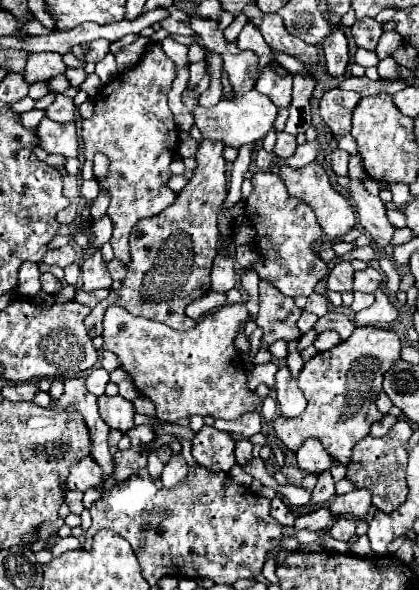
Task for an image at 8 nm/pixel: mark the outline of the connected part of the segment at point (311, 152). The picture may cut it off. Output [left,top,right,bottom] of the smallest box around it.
[277,139,319,168]

